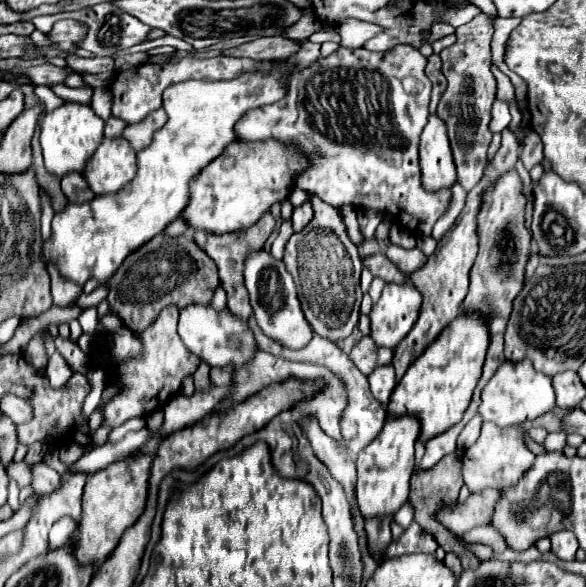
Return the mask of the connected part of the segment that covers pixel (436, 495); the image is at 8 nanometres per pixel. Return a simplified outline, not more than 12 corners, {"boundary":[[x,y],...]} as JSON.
{"boundary":[[460,455],[414,471],[408,503],[416,523],[464,569],[478,559],[432,517],[453,505],[464,482]]}

